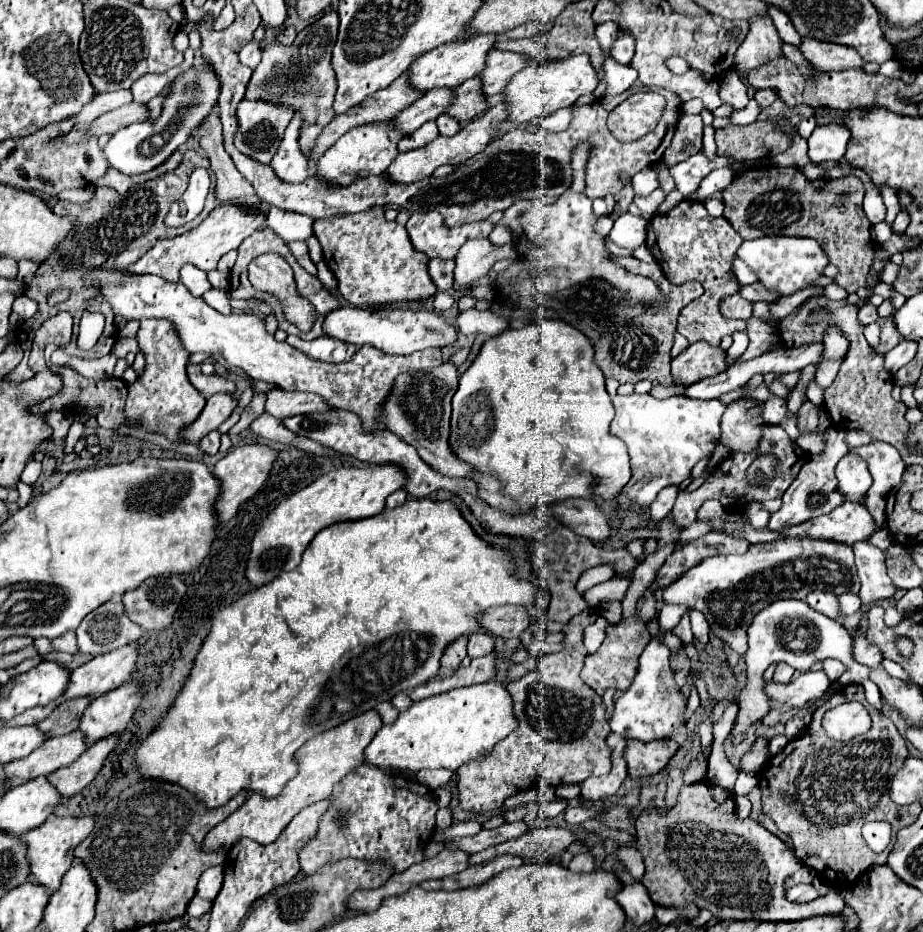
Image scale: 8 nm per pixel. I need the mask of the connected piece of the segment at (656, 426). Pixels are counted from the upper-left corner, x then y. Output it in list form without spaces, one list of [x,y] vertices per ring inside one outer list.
[[[634,393],[630,397],[614,395],[612,403],[616,409],[612,433],[628,445],[632,465],[632,479],[622,489],[622,495],[642,507],[648,507],[666,485],[680,485],[690,475],[692,467],[712,453],[720,441],[720,417],[726,405],[718,399],[698,401],[678,395],[658,401],[648,393]]]

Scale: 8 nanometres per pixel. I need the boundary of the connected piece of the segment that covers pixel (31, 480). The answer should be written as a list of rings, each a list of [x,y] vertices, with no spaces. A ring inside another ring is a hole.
[[[30,459],[21,474],[21,481],[26,482],[34,487],[40,473],[41,462]]]

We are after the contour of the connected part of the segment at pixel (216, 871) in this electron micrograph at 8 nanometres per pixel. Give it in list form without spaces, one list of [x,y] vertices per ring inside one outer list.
[[[218,865],[218,867],[204,871],[198,881],[196,895],[202,899],[208,899],[208,901],[214,901],[222,889],[222,875],[224,875],[224,865]]]

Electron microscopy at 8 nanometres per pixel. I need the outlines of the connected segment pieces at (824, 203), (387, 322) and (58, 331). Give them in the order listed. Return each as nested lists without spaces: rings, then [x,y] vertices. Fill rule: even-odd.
[[[764,165],[764,167],[752,167],[744,173],[736,173],[734,181],[722,191],[724,199],[724,219],[740,233],[742,239],[758,239],[766,235],[788,235],[788,237],[810,237],[816,239],[824,253],[828,255],[830,265],[838,267],[838,275],[834,277],[834,283],[844,287],[848,293],[856,293],[858,289],[866,287],[866,275],[870,271],[870,265],[874,261],[874,249],[870,239],[870,221],[864,215],[862,199],[864,199],[864,185],[858,177],[844,177],[838,181],[808,181],[798,169],[786,169],[776,165]],[[840,195],[850,195],[850,199],[838,199]]]
[[[348,305],[326,315],[324,331],[328,337],[344,343],[354,343],[358,347],[372,345],[392,355],[406,355],[428,347],[450,347],[458,341],[458,329],[454,325],[450,325],[440,313],[424,309],[356,309]]]
[[[60,311],[58,315],[46,319],[40,325],[40,329],[36,333],[36,339],[46,339],[46,345],[48,343],[66,345],[70,341],[70,335],[72,335],[72,315]]]

